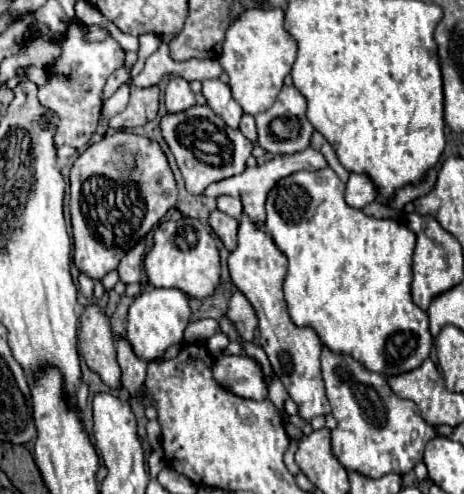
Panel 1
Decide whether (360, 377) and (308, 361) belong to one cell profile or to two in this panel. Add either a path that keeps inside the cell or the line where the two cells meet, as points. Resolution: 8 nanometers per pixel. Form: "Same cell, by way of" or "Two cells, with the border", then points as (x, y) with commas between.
Two cells, with the border (322, 347), (322, 352), (320, 355), (320, 367), (324, 378), (326, 395), (329, 399), (329, 404), (332, 408), (331, 413)

